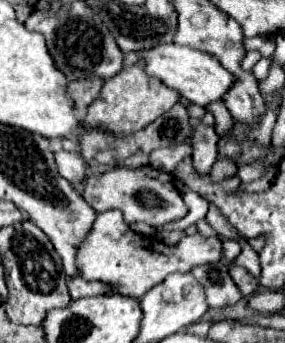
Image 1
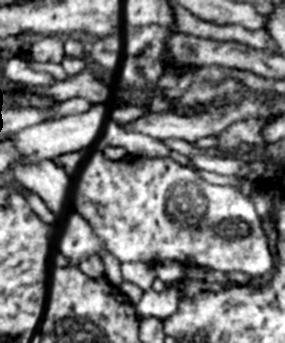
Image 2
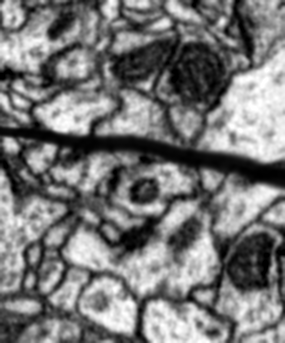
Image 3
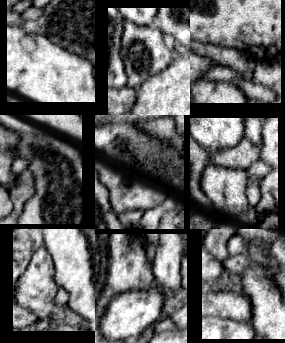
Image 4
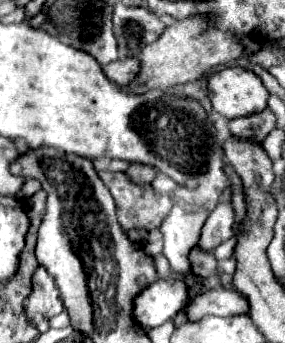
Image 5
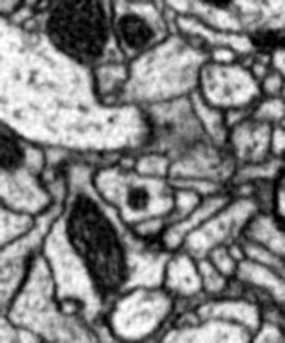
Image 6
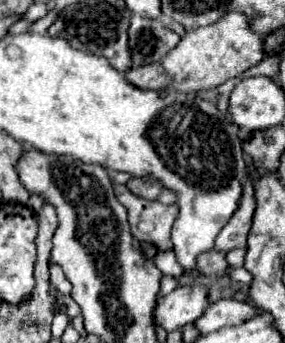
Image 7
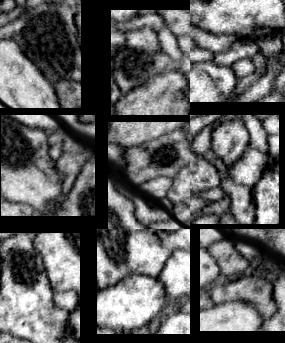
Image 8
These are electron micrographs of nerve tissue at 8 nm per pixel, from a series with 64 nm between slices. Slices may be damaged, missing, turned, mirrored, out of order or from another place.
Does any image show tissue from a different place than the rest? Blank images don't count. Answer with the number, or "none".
2

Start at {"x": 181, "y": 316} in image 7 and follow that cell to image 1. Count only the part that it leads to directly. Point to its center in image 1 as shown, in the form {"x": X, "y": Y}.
{"x": 96, "y": 327}

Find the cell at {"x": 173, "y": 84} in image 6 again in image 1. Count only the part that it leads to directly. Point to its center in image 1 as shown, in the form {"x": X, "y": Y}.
{"x": 133, "y": 99}

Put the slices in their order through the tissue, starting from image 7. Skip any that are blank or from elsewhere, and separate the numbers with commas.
7, 5, 4, 6, 8, 3, 1

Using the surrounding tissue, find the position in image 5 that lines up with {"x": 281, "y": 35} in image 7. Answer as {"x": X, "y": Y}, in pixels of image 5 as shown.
{"x": 264, "y": 23}

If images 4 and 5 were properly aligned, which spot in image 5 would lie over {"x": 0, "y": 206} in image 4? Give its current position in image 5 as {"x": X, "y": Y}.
{"x": 21, "y": 223}

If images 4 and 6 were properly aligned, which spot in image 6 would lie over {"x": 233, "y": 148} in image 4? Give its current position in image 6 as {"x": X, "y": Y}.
{"x": 254, "y": 113}

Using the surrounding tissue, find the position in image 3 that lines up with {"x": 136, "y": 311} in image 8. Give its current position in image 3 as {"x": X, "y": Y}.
{"x": 156, "y": 333}

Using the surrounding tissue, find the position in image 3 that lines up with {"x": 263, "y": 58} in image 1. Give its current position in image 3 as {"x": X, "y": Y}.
{"x": 15, "y": 92}

